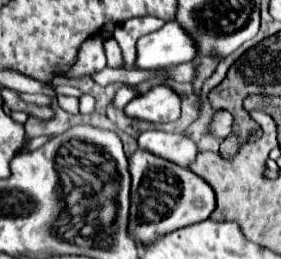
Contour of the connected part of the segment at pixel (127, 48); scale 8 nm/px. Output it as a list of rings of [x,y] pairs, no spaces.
[[[136,17],[136,19],[128,19],[128,21],[116,25],[114,39],[118,41],[118,45],[122,49],[122,57],[124,57],[124,65],[126,67],[134,65],[134,59],[136,59],[136,41],[142,35],[160,29],[162,25],[164,25],[164,21],[156,17]]]

